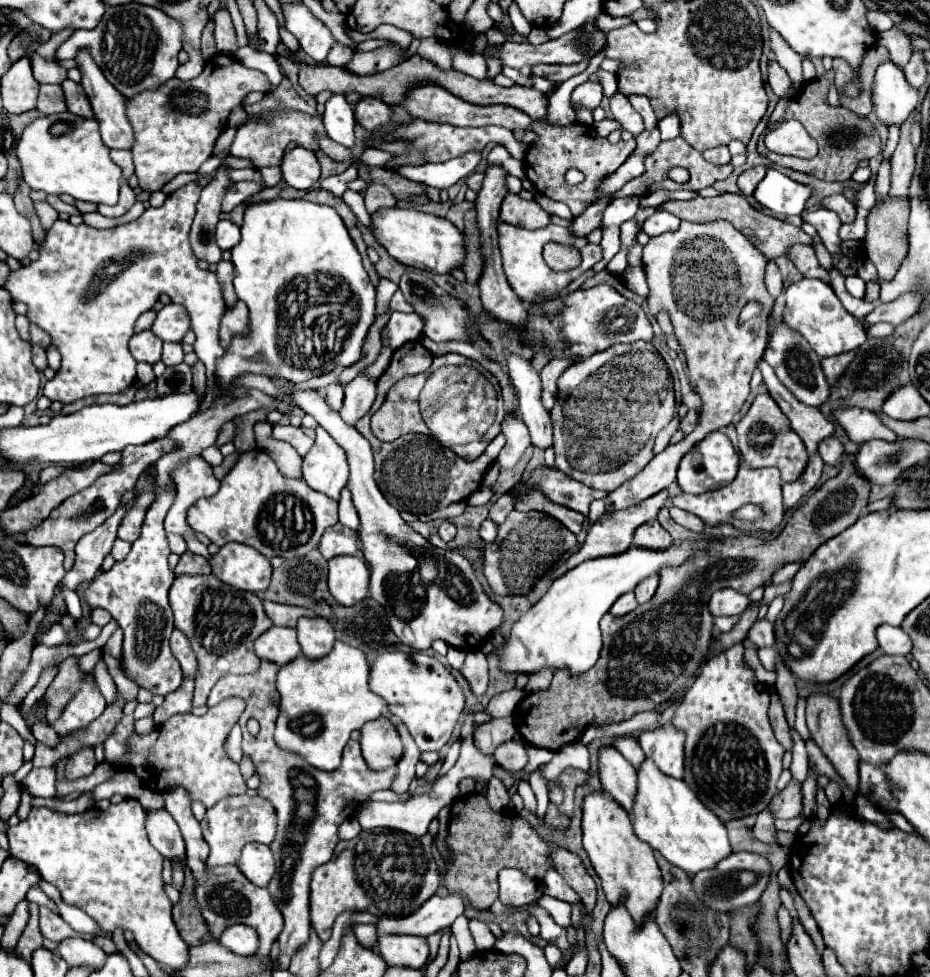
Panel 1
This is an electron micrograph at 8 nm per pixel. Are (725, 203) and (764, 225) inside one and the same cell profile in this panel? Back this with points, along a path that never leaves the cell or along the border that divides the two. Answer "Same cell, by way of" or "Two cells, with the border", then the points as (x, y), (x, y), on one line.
Same cell, by way of (745, 215)

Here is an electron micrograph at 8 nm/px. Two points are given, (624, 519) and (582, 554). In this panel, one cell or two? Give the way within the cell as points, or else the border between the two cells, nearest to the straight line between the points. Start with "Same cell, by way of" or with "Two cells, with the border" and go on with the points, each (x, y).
Same cell, by way of (600, 536)

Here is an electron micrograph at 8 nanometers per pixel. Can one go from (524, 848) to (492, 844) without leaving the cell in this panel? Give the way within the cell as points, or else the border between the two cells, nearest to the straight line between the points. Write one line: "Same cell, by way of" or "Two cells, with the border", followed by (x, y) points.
Same cell, by way of (509, 843)

